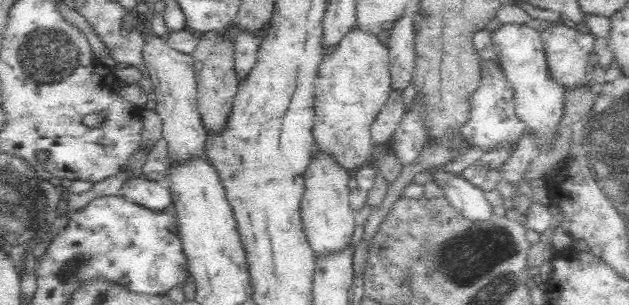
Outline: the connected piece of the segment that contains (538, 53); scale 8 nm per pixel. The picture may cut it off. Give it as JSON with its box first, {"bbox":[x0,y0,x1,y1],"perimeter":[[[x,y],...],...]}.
{"bbox":[491,24,565,154],"perimeter":[[[500,24],[492,30],[491,38],[497,49],[498,61],[508,82],[514,87],[515,111],[526,126],[527,136],[534,141],[540,154],[554,151],[559,140],[560,124],[564,116],[565,90],[550,80],[546,67],[545,46],[541,32],[524,24]]]}

